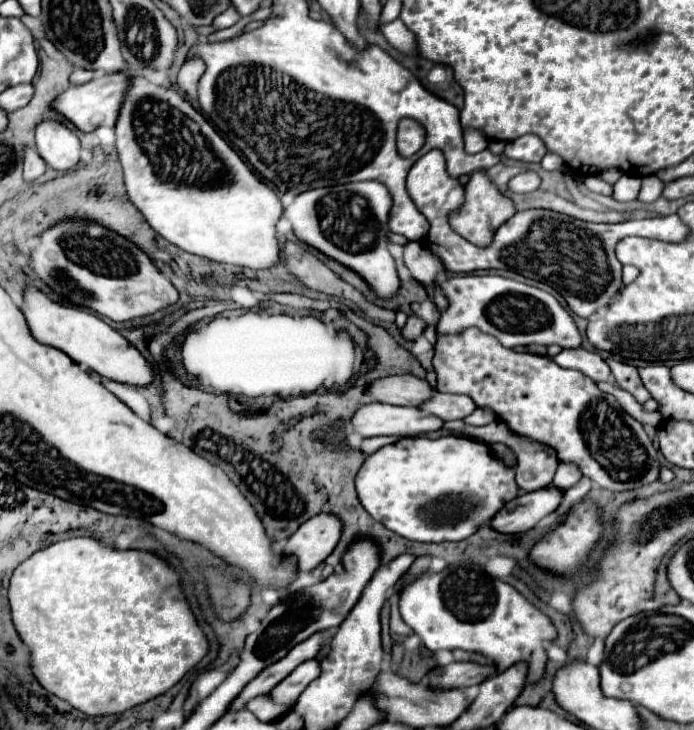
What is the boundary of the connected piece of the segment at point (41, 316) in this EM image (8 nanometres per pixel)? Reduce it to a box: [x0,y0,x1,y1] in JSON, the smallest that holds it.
[23,286,153,386]

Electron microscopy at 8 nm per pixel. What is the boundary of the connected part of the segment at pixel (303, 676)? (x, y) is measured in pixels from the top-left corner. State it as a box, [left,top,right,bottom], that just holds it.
[271,660,321,706]

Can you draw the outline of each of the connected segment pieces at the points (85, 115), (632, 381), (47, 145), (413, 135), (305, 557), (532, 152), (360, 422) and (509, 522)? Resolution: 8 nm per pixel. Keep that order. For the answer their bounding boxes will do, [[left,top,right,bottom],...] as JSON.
[[51,72,127,132],[607,358,651,402],[35,120,81,172],[397,118,425,158],[283,514,341,572],[503,134,547,162],[349,404,443,438],[489,486,563,534]]

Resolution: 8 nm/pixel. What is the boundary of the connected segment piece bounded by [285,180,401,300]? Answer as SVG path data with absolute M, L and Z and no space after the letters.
M377 180L365 182L349 182L335 188L319 188L303 192L295 198L295 202L285 210L287 218L293 224L295 236L325 254L327 258L345 264L349 270L357 272L377 298L389 300L397 294L401 286L401 278L397 274L397 264L387 248L389 234L389 210L391 210L391 194Z

